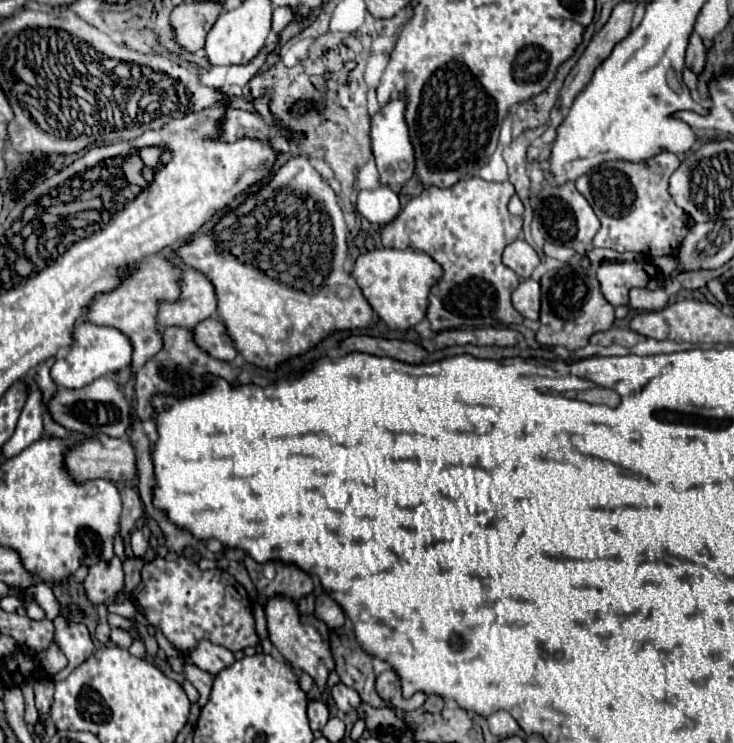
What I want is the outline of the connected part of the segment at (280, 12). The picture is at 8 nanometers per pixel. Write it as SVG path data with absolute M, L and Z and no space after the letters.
M275 8L273 10L273 34L281 34L281 30L293 20L291 8Z

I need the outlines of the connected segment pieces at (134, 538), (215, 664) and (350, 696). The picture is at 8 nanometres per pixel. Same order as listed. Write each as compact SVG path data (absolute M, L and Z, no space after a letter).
M141 530L131 532L131 548L133 548L133 554L135 554L137 558L143 558L143 556L147 554L147 550L149 550L149 540L141 534Z
M199 640L197 646L185 654L185 660L193 666L199 666L201 670L205 670L209 674L217 674L223 668L227 668L229 664L233 664L235 656L225 646L213 644L209 640Z
M343 682L335 684L331 694L333 694L333 700L335 700L335 704L337 704L337 708L341 712L351 712L351 710L355 710L361 704L361 698L357 696L357 692L353 688L345 686Z

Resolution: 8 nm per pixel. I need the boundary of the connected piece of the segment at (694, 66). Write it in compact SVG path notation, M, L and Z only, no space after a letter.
M693 32L689 38L689 46L687 46L687 58L685 58L685 66L689 70L693 70L695 74L701 74L705 70L705 62L707 62L707 50L701 42L701 38Z

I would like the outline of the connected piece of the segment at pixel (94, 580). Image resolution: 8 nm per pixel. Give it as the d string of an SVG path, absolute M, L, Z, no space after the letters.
M117 556L109 562L99 562L89 568L85 578L85 592L89 600L97 606L105 602L109 596L117 594L123 588L123 566Z

